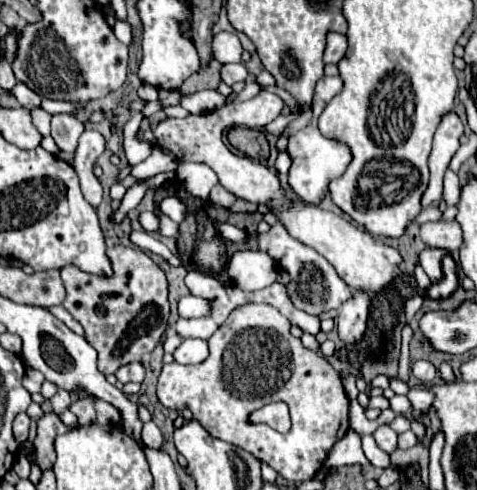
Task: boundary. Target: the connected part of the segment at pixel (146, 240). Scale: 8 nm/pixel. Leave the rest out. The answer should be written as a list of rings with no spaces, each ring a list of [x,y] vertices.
[[[133,230],[133,232],[129,234],[129,240],[131,240],[135,246],[139,246],[141,250],[149,250],[149,252],[153,252],[153,254],[159,254],[161,258],[169,260],[173,266],[179,266],[179,264],[181,264],[181,260],[179,260],[177,256],[173,256],[173,254],[167,250],[167,246],[159,242],[157,236],[147,234],[145,230],[139,230],[139,232]]]

